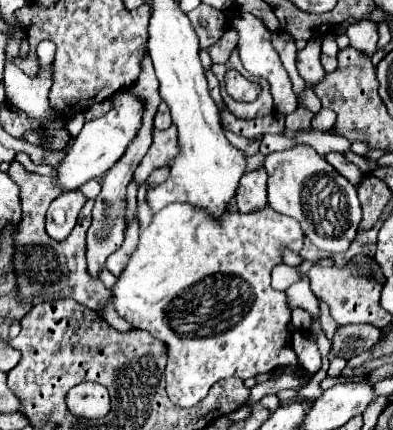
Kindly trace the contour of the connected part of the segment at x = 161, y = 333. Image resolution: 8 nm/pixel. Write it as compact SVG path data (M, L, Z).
M170 203L154 215L152 223L140 233L130 261L118 275L112 297L120 317L168 345L166 393L174 405L192 407L200 403L208 389L226 377L240 377L244 381L284 365L304 365L310 375L320 371L322 357L318 345L310 341L306 331L292 325L286 293L270 285L272 267L282 263L280 247L290 247L298 253L302 241L304 233L298 221L270 207L250 215L228 211L222 221L210 221L206 213L194 211L192 205Z

